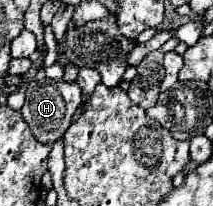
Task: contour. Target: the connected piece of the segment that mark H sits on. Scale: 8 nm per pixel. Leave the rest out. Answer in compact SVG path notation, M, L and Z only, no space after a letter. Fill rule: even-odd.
M43 78L43 80L33 80L27 86L27 98L21 108L21 114L23 114L23 120L29 124L31 132L35 134L35 138L39 138L39 142L53 144L71 126L71 116L75 114L79 104L81 104L81 88L77 86L77 82L69 84L63 80Z

